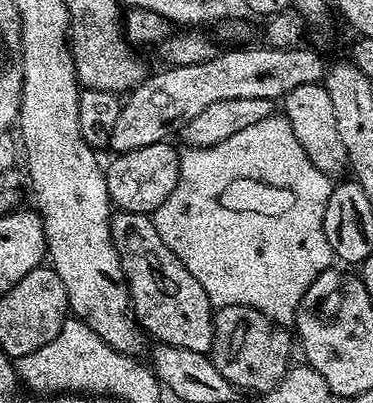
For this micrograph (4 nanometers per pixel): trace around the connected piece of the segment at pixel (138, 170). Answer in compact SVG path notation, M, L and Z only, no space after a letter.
M169 140L152 143L148 147L140 147L136 151L119 153L111 165L105 166L106 182L111 206L117 207L124 213L145 213L152 215L172 195L180 175L182 162L179 150L170 146Z

